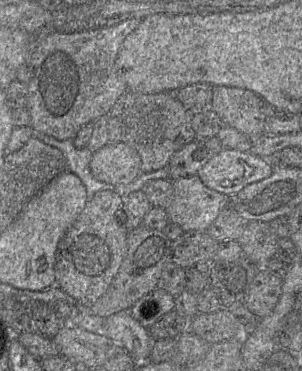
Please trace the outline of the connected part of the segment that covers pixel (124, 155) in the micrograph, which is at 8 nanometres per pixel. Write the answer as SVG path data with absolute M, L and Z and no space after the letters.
M108 142L93 153L90 170L99 181L119 185L134 181L141 174L138 152L123 142Z

